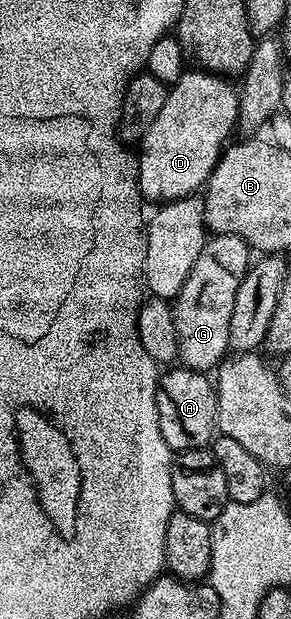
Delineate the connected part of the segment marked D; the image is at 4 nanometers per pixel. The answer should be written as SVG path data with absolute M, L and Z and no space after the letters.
M184 71L168 88L157 120L142 139L143 150L137 153L139 189L148 202L176 201L198 194L206 186L226 137L236 132L239 124L240 90L227 81L226 76L210 71Z

